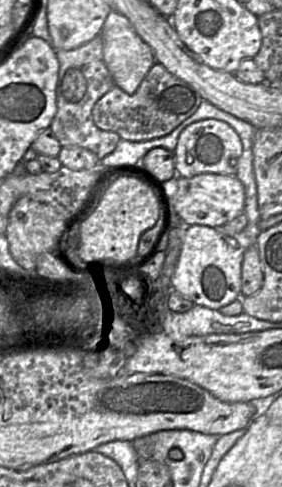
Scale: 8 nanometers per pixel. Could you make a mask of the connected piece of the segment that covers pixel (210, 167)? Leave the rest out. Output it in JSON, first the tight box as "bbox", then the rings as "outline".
{"bbox":[174,119,241,178],"outline":[[[203,119],[187,126],[180,133],[174,149],[175,169],[186,178],[202,173],[235,175],[236,160],[241,154],[240,137],[229,124],[216,119]]]}

